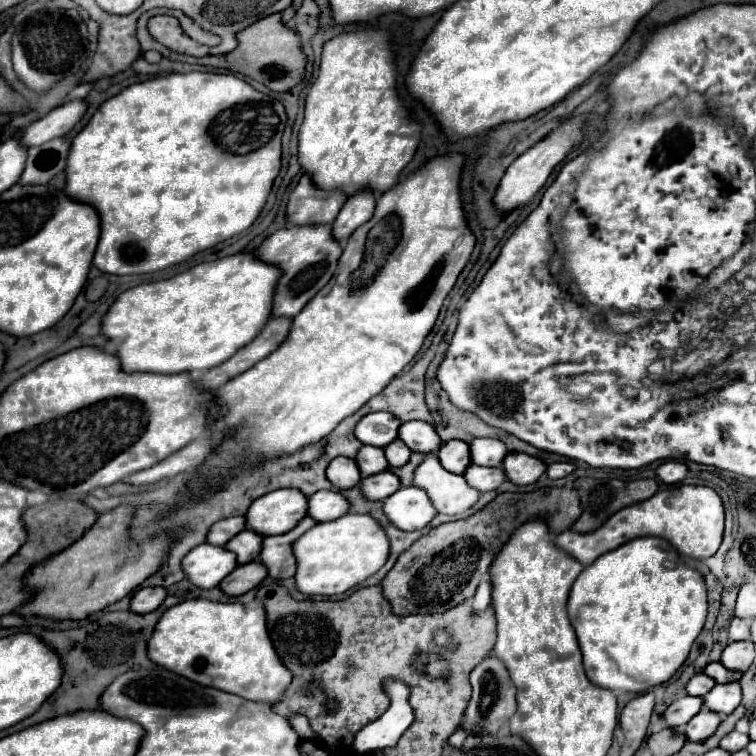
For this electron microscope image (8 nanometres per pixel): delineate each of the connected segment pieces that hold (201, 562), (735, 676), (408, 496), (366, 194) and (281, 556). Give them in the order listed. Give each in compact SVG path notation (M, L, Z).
M202 543L190 551L182 559L182 567L186 569L186 577L202 589L218 587L224 577L228 577L236 569L238 561L232 551L226 547L216 547L210 543Z
M708 663L704 667L704 673L708 677L712 677L716 683L728 683L728 681L738 681L744 673L742 671L732 671L732 669L726 669L722 663Z
M414 485L400 487L394 495L384 499L384 513L402 531L424 529L438 515L428 493Z
M368 189L356 191L350 199L346 199L344 207L340 209L338 217L332 223L334 237L338 241L344 241L356 227L360 227L362 223L372 219L374 207L376 207L376 195L374 193L370 193Z
M306 517L306 519L302 519L302 523L298 523L298 527L294 527L294 531L288 531L284 535L264 537L260 561L266 565L270 577L274 577L274 579L294 577L294 573L296 573L296 557L294 557L292 545L294 545L294 541L298 537L302 537L314 525L316 525L316 521Z

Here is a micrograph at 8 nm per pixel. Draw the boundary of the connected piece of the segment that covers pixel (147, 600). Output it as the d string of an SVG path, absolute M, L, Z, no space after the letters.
M144 587L144 589L136 591L136 595L132 597L130 609L138 611L138 613L150 613L158 605L162 605L164 599L166 599L166 589L164 587Z

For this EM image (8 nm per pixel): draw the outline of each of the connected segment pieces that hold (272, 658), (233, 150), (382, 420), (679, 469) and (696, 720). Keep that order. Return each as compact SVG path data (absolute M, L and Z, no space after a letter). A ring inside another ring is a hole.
M188 599L170 607L170 611L162 615L158 627L154 629L154 635L150 637L148 655L156 665L166 667L186 679L192 679L206 687L218 687L222 691L230 691L234 695L242 695L244 699L260 703L272 703L272 705L278 703L286 687L292 683L292 671L284 667L278 653L274 651L274 645L270 643L270 635L266 631L264 607L246 607L244 603L216 603L208 599Z
M200 71L158 75L148 81L134 83L134 85L122 89L116 97L104 101L98 107L98 111L92 115L90 123L74 137L74 143L70 149L70 163L66 167L66 195L70 195L72 199L90 203L100 215L102 235L100 235L100 243L98 243L98 249L94 255L94 265L100 271L114 273L114 275L154 273L154 271L162 271L170 265L182 263L182 261L190 259L192 255L196 255L204 249L210 249L216 243L230 239L236 233L246 231L256 221L262 207L266 205L266 199L272 191L274 179L280 173L282 135L284 135L286 121L288 121L288 115L284 111L284 105L280 101L276 101L274 97L256 91L244 79L234 77L234 75L216 75L216 73L200 73Z
M382 411L382 413L370 413L360 419L356 427L356 437L364 445L374 445L374 447L386 447L394 439L398 439L398 427L402 425L400 419L394 415Z
M666 461L656 469L656 475L668 485L680 483L686 477L686 473L688 473L688 467L680 461Z
M706 707L700 709L698 715L694 715L686 725L684 725L684 733L690 741L702 741L708 739L720 725L722 715L718 715L716 711L708 711Z

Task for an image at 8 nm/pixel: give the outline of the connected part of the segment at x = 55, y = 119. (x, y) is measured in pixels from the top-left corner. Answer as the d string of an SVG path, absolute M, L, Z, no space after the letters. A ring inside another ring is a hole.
M74 99L56 107L46 117L42 117L40 121L34 121L30 127L24 129L22 143L32 147L32 145L42 145L54 137L66 135L84 117L86 109L88 109L86 99Z

